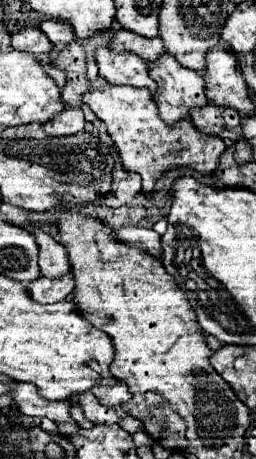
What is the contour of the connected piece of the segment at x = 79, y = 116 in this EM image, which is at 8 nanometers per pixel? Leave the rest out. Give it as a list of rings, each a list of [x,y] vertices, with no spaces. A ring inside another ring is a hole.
[[[65,107],[61,113],[53,115],[45,125],[45,131],[53,137],[63,137],[63,135],[73,135],[85,127],[83,111],[79,107]]]

